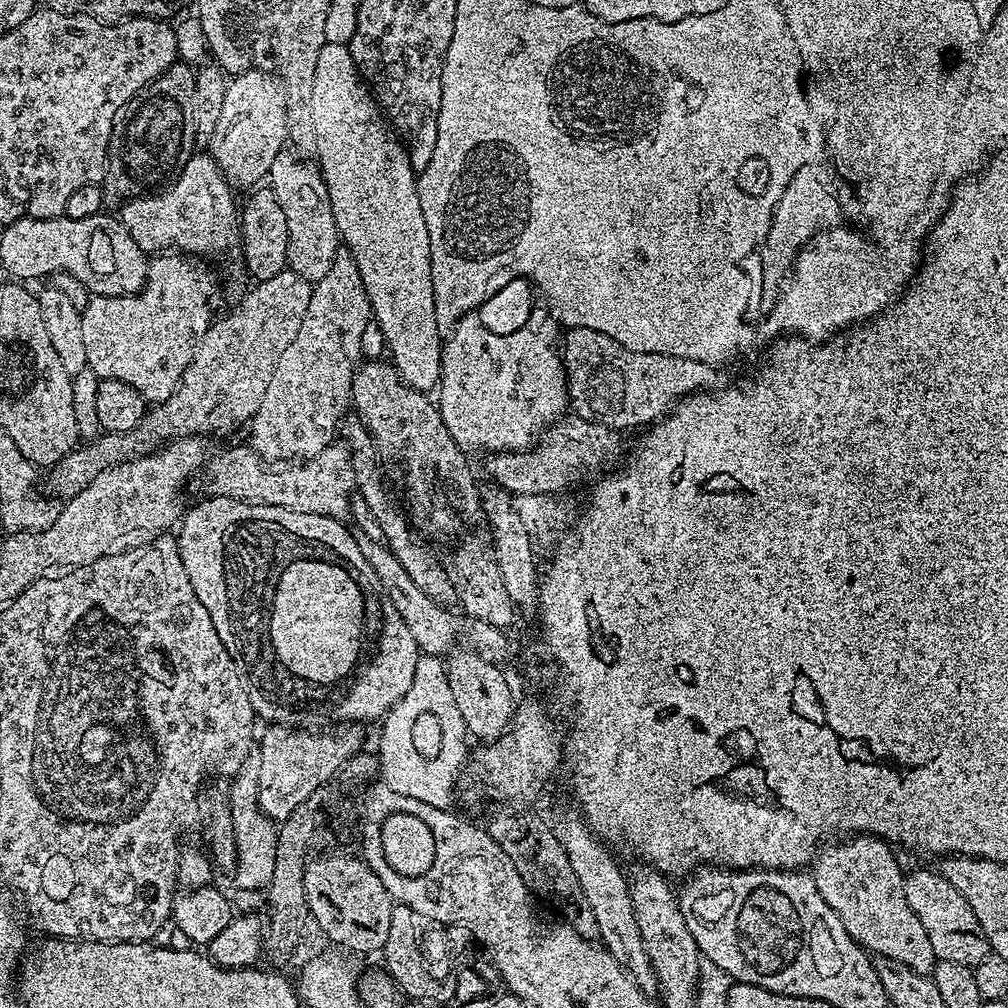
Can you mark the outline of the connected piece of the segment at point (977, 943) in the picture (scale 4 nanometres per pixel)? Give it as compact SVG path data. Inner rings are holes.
M924 868L918 869L917 872L909 871L904 878L904 889L906 902L910 902L910 910L918 914L918 922L922 922L922 927L926 929L926 938L930 938L930 946L934 946L937 960L958 962L961 966L973 969L978 962L982 962L990 955L986 934L982 934L982 926L978 926L978 918L974 918L970 902L966 902L966 898L962 898L962 894L954 890L954 886L950 886L950 882L946 882L946 878L941 876L939 871L927 872Z

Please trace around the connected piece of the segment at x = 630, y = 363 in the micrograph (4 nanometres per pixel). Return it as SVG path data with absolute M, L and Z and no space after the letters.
M573 328L563 334L562 355L568 374L571 411L583 420L606 427L643 429L663 421L685 396L716 390L725 383L721 369L715 364L670 354L635 352L614 342L614 338L589 328Z

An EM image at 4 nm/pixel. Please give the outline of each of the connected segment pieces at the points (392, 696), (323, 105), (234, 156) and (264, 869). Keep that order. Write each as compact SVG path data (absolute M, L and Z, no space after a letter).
M225 496L204 498L201 504L193 508L191 505L178 525L180 557L182 566L186 566L186 578L190 578L194 594L198 594L198 602L206 606L206 614L210 614L210 622L214 622L214 630L218 630L222 646L239 668L257 717L261 721L268 720L264 722L269 725L282 724L286 728L301 730L328 730L333 726L352 726L364 722L360 720L379 721L403 698L414 679L415 666L422 655L420 647L414 642L406 622L402 622L402 614L398 614L394 602L390 602L378 574L374 574L374 570L370 570L370 562L362 558L362 550L355 535L351 531L348 533L344 526L332 516L302 514L282 506L248 504L244 500L231 500Z
M325 42L322 50L318 50L318 66L314 74L314 156L320 159L318 167L330 194L336 231L342 237L343 247L354 258L358 274L362 274L362 284L366 286L368 300L372 303L374 324L380 327L388 343L392 367L405 384L419 392L431 393L440 382L442 330L434 310L430 230L426 230L426 214L422 214L418 198L417 173L410 166L408 149L390 127L375 96L364 83L347 44Z
M250 68L247 72L235 73L227 81L222 114L219 115L217 126L214 127L210 145L210 155L220 167L220 173L237 189L251 189L267 177L270 166L274 166L274 158L278 158L278 154L285 151L287 140L288 101L284 94L284 85L268 70Z
M254 746L229 783L231 786L228 801L236 842L236 867L234 869L236 876L234 880L239 891L261 891L268 887L273 880L279 831L275 821L260 811L258 781L261 767L262 754L259 747Z

